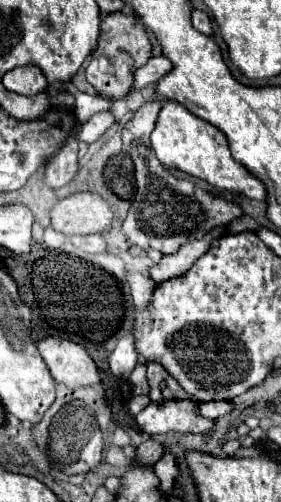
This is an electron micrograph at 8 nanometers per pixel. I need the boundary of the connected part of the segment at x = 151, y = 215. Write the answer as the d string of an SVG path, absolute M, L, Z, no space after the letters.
M158 101L142 105L122 131L122 139L134 161L134 177L136 177L136 193L132 197L128 217L122 223L122 231L132 245L144 251L156 249L164 255L172 255L184 243L202 239L214 227L224 227L230 221L238 219L242 215L242 209L234 203L224 201L222 197L210 195L208 191L196 187L186 179L176 179L162 167L150 145L150 133L154 129L160 107L162 105Z

